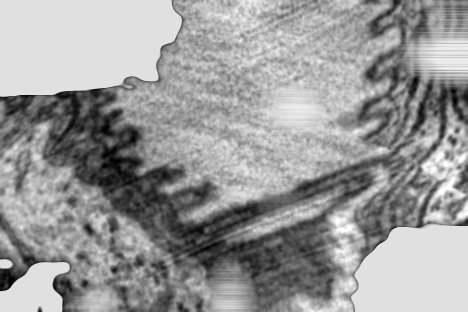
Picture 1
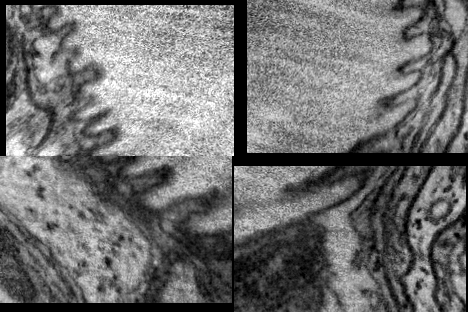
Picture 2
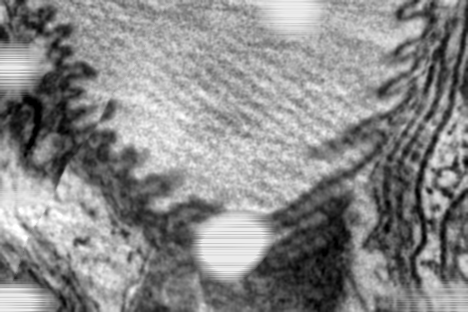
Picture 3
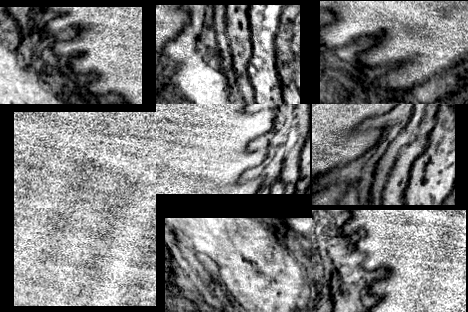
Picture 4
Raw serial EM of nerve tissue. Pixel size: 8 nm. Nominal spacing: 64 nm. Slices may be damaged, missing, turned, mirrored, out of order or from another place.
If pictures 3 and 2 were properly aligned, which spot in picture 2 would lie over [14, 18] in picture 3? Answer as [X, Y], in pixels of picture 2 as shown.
[16, 15]

